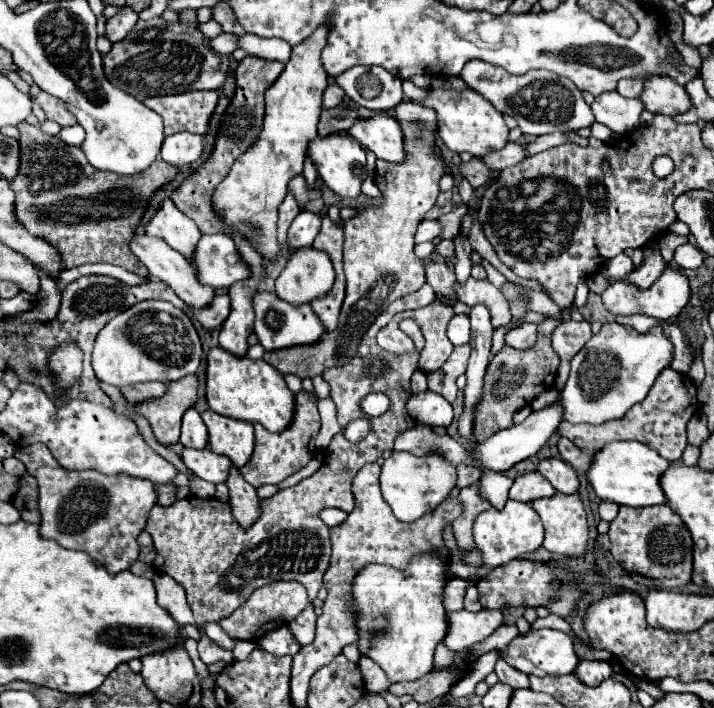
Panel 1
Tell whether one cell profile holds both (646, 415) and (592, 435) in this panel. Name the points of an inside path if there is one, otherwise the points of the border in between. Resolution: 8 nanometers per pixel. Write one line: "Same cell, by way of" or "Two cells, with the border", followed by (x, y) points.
Same cell, by way of (620, 428)

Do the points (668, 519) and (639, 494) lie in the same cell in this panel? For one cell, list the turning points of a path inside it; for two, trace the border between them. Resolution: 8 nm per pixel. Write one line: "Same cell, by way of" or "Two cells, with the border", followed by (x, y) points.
Two cells, with the border (620, 506), (624, 505), (632, 508), (645, 508), (664, 505), (667, 503)

